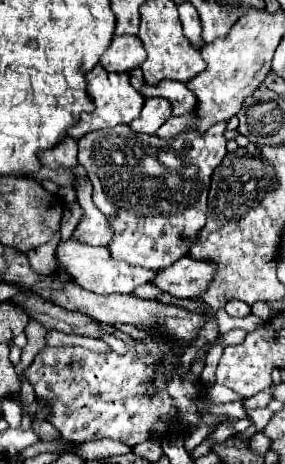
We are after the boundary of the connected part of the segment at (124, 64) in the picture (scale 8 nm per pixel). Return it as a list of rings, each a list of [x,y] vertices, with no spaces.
[[[114,36],[106,54],[102,54],[100,64],[110,72],[130,72],[138,68],[146,58],[146,50],[138,36]]]

